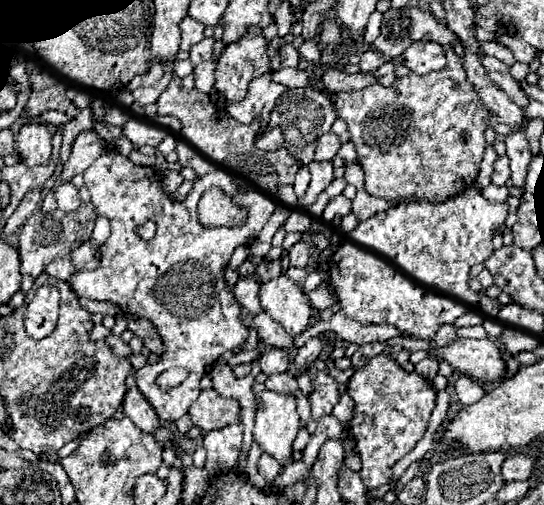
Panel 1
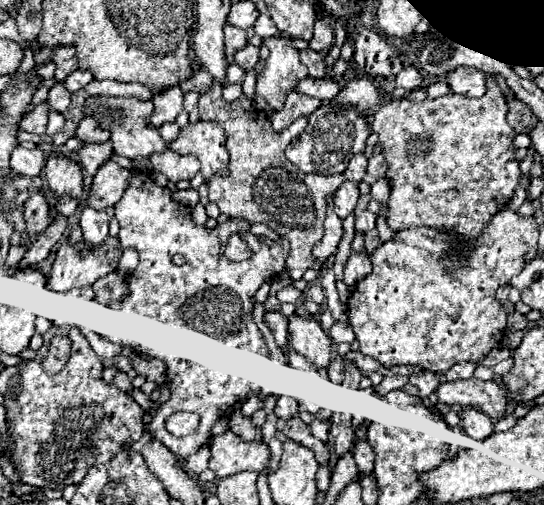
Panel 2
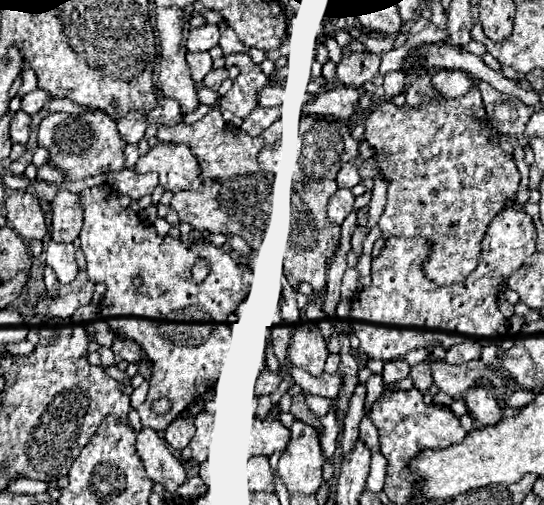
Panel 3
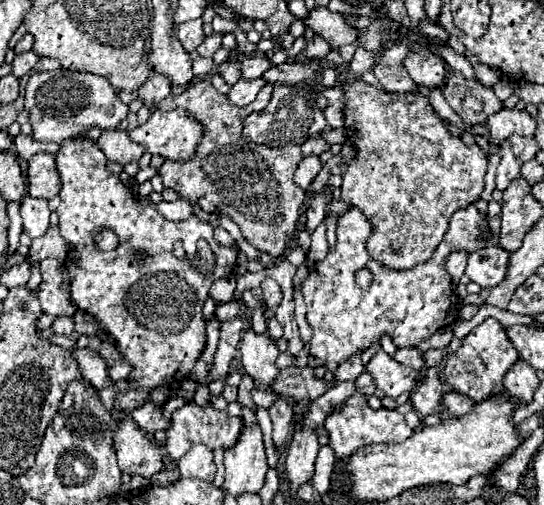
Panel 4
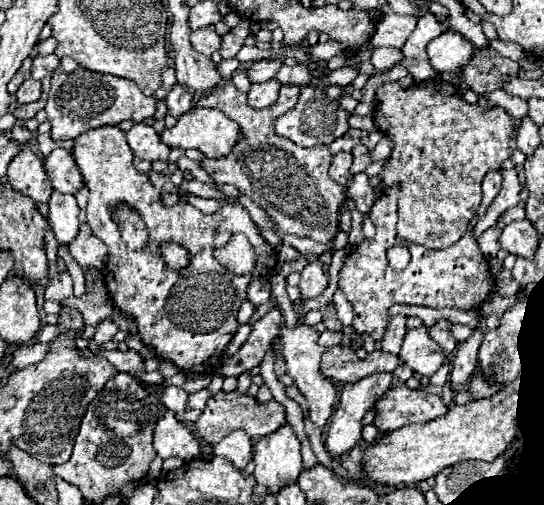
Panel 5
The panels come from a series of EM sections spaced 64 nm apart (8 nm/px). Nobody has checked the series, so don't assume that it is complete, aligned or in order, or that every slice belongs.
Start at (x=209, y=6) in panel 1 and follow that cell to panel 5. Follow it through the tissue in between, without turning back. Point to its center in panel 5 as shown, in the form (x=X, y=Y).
(x=204, y=14)

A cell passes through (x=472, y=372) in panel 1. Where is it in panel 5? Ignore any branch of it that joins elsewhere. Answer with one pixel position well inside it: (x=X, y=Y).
(x=423, y=355)

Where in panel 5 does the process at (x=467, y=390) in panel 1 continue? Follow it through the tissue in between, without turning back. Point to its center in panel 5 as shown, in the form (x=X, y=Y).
(x=466, y=358)

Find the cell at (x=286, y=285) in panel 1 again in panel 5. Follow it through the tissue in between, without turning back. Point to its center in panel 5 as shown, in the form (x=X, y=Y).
(x=301, y=345)

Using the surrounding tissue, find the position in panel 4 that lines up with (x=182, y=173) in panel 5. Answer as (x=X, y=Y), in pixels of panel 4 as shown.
(x=152, y=177)

